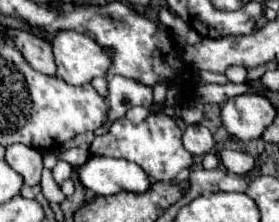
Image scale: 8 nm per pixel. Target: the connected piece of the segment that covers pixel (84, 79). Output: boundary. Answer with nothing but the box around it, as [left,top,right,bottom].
[53,31,111,85]

